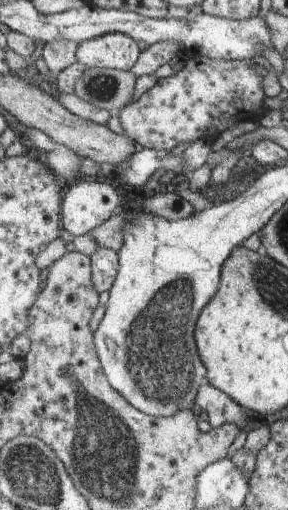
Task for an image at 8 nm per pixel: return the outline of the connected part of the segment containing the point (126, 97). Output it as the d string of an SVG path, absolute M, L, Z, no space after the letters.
M88 68L77 79L73 94L95 107L118 114L133 99L137 75L115 68Z

